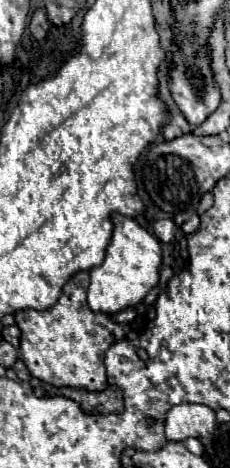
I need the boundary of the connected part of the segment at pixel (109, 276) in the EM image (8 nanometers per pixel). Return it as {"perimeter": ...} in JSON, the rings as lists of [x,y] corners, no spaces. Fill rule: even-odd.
{"perimeter":[[[112,213],[110,221],[114,225],[110,245],[106,249],[104,263],[90,269],[90,287],[88,287],[88,305],[92,311],[118,313],[126,307],[136,307],[144,295],[158,283],[158,271],[162,263],[160,241],[142,229],[134,219]]]}

